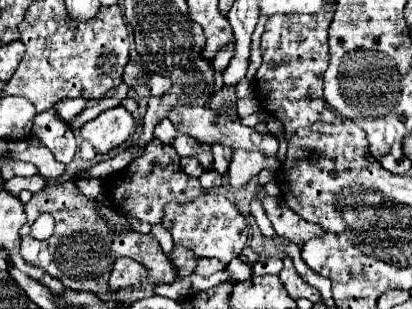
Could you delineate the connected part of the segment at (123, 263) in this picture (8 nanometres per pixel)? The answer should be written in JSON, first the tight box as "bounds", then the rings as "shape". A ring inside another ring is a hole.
{"bounds":[110,258,146,291],"shape":[[[120,258],[114,265],[110,277],[110,289],[118,291],[124,287],[136,287],[146,279],[146,269],[130,258]]]}

